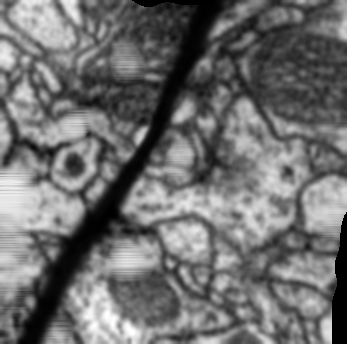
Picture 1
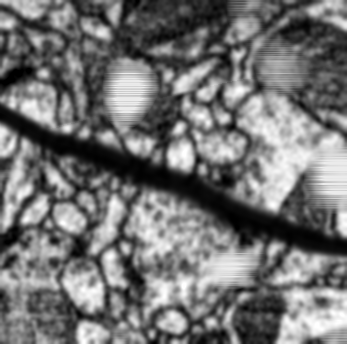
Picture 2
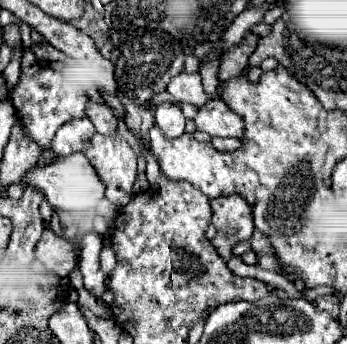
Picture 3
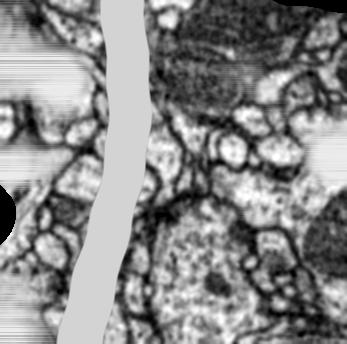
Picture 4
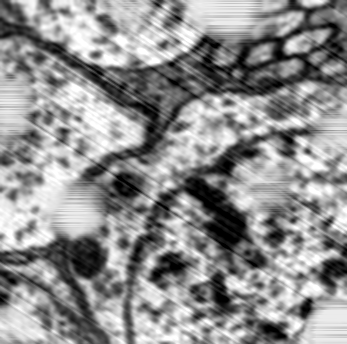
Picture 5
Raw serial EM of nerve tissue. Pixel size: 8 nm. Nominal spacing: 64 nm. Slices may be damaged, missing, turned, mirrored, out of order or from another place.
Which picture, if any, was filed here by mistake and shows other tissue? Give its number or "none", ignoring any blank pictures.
5

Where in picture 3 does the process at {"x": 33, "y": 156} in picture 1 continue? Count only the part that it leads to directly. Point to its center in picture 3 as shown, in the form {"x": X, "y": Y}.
{"x": 20, "y": 154}

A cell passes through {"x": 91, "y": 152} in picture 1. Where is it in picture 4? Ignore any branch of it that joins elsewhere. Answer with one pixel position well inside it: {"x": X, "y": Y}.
{"x": 77, "y": 135}

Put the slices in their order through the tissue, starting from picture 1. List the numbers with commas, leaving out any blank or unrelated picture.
1, 3, 4, 2

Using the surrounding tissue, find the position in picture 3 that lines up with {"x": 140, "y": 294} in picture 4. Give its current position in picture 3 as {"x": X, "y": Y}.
{"x": 101, "y": 294}

